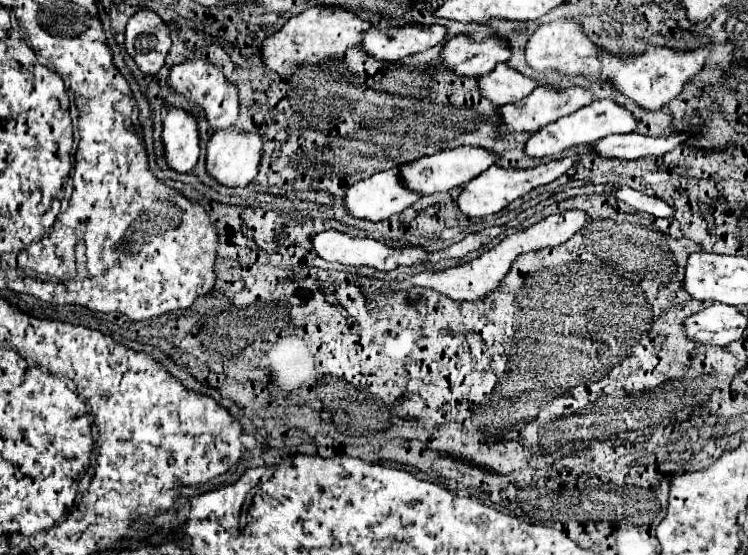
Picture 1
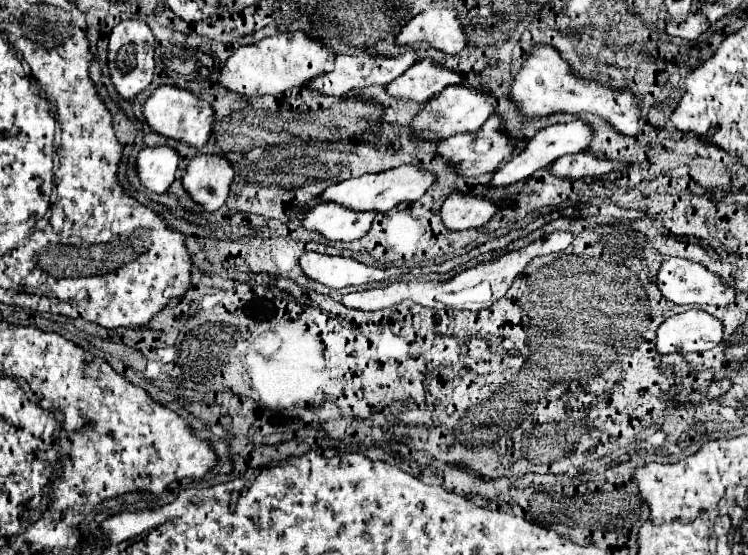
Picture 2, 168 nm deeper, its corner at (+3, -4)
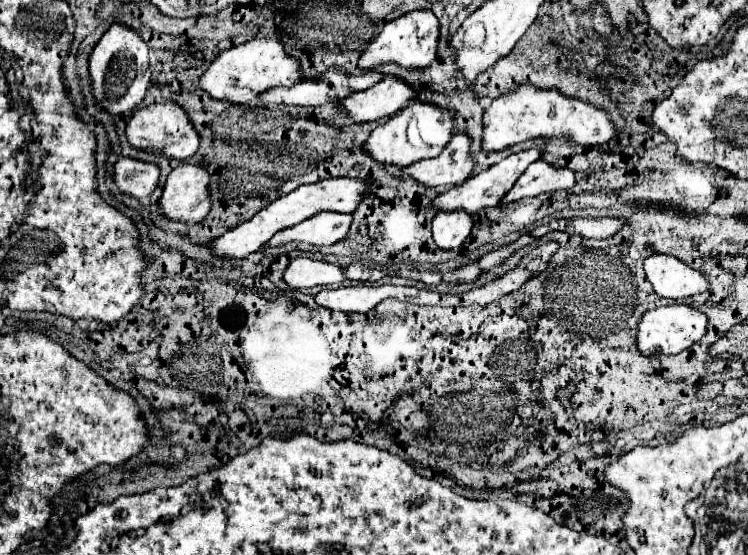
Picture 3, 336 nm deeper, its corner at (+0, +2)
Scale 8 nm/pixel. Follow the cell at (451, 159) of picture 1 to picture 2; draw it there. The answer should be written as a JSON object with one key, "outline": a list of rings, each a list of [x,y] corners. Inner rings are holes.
{"outline":[[[404,164],[398,168],[390,168],[378,174],[364,174],[358,178],[350,178],[344,182],[338,182],[336,186],[330,186],[320,196],[320,202],[332,200],[340,202],[342,206],[350,210],[376,210],[376,212],[388,212],[400,202],[414,202],[426,194],[426,190],[436,182],[436,174],[432,170],[422,170],[414,164]]]}

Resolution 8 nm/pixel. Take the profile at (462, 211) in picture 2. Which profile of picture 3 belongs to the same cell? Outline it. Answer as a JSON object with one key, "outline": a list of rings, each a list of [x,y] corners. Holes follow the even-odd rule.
{"outline":[[[439,212],[433,218],[433,240],[441,250],[459,248],[473,228],[473,218],[467,212]]]}

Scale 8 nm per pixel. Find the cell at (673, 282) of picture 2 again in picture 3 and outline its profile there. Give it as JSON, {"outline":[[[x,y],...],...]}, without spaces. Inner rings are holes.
{"outline":[[[653,254],[643,264],[645,276],[653,284],[655,294],[663,298],[675,300],[707,290],[707,278],[675,256]]]}

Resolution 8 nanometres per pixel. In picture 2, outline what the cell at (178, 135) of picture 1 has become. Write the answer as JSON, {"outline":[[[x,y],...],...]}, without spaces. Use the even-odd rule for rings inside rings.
{"outline":[[[172,146],[142,148],[136,160],[140,182],[152,192],[166,192],[176,180],[180,154]]]}

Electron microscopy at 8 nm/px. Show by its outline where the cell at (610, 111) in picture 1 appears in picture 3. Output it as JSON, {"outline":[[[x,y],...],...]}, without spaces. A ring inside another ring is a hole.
{"outline":[[[525,150],[525,152],[519,152],[519,154],[511,154],[507,156],[505,160],[501,160],[499,164],[493,164],[489,170],[483,170],[479,172],[477,176],[471,176],[467,178],[461,186],[455,186],[455,188],[449,188],[445,192],[441,192],[431,204],[437,212],[455,212],[455,210],[463,210],[467,212],[469,216],[475,216],[479,210],[487,208],[487,206],[497,206],[501,196],[505,196],[511,186],[515,184],[515,180],[527,170],[527,166],[531,162],[535,162],[537,158],[541,156],[541,150]]]}

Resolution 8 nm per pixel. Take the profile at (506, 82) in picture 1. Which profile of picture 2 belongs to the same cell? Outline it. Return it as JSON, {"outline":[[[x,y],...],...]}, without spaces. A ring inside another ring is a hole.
{"outline":[[[482,84],[478,86],[448,86],[448,90],[436,94],[430,104],[410,122],[412,134],[418,132],[426,140],[446,140],[452,134],[460,134],[466,130],[478,130],[496,110],[496,96],[484,88]]]}

